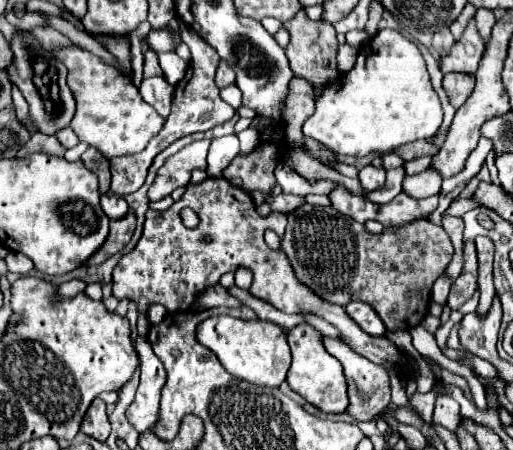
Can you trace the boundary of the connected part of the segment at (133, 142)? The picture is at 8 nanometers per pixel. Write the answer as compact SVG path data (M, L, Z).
M75 44L53 50L51 54L69 70L67 84L77 102L71 128L75 130L79 140L95 146L105 158L111 160L115 156L139 154L149 144L149 140L159 134L165 118L159 116L157 110L141 98L137 86L129 76Z

